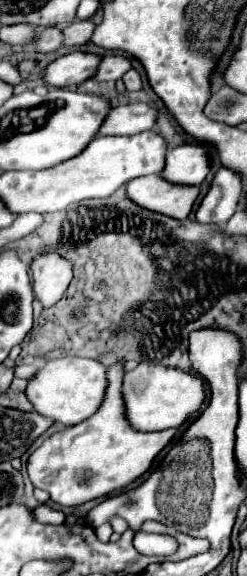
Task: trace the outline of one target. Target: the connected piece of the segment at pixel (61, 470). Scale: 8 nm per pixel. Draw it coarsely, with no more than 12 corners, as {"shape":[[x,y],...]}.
{"shape":[[122,364],[104,404],[46,438],[26,464],[62,506],[150,470],[178,432],[124,420]]}

